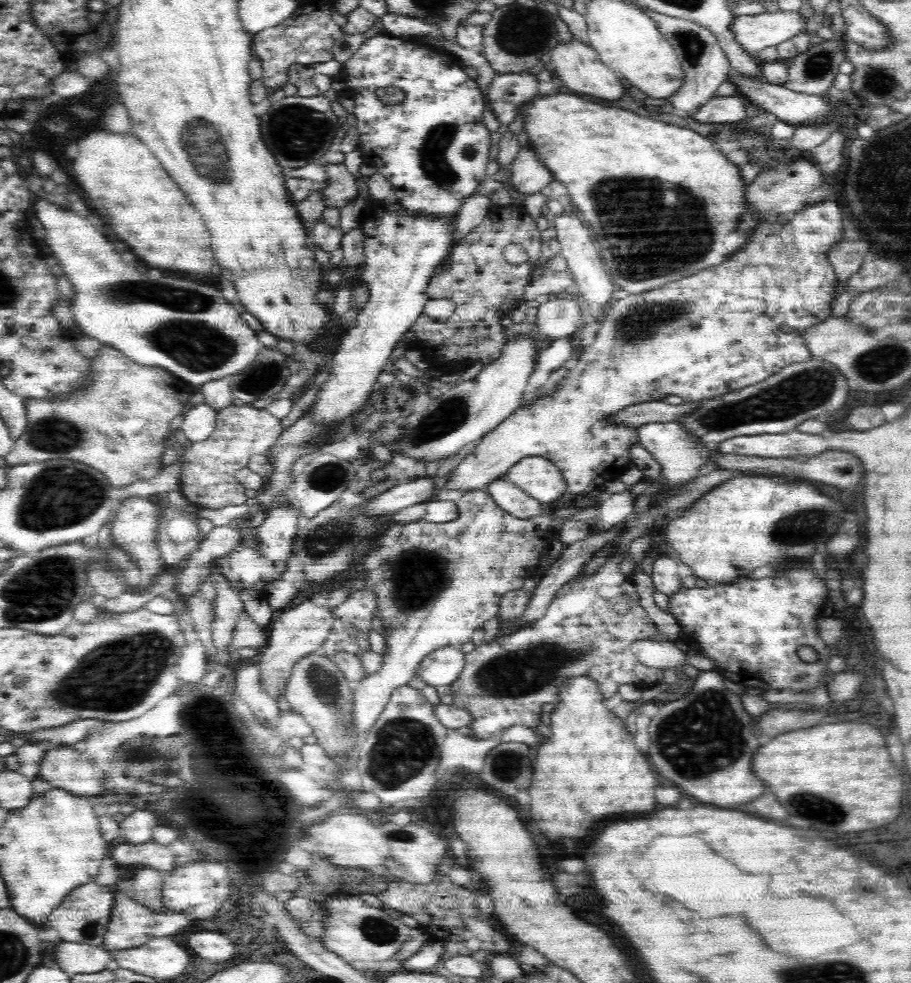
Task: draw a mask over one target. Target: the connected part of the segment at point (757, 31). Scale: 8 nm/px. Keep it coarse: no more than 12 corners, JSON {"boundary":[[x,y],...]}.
{"boundary":[[799,11],[737,15],[730,30],[757,55],[800,31]]}

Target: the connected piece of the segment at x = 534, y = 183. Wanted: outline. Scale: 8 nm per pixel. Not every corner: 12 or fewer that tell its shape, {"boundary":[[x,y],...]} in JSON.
{"boundary":[[521,147],[508,186],[525,196],[547,192],[552,173]]}

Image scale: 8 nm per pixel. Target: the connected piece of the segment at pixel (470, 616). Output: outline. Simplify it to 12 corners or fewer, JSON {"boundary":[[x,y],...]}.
{"boundary":[[482,490],[403,526],[358,583],[388,624],[353,686],[364,738],[430,652],[540,572],[553,518]]}

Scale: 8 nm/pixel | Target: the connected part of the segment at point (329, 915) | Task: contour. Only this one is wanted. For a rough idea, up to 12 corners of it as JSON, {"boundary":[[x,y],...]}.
{"boundary":[[360,897],[325,900],[321,943],[386,960],[412,928]]}

